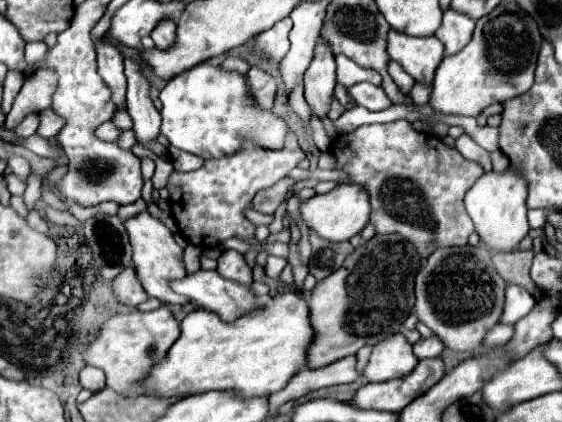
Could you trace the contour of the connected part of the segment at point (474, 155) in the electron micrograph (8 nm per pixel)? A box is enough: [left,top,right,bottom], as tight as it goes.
[454,133,492,171]

